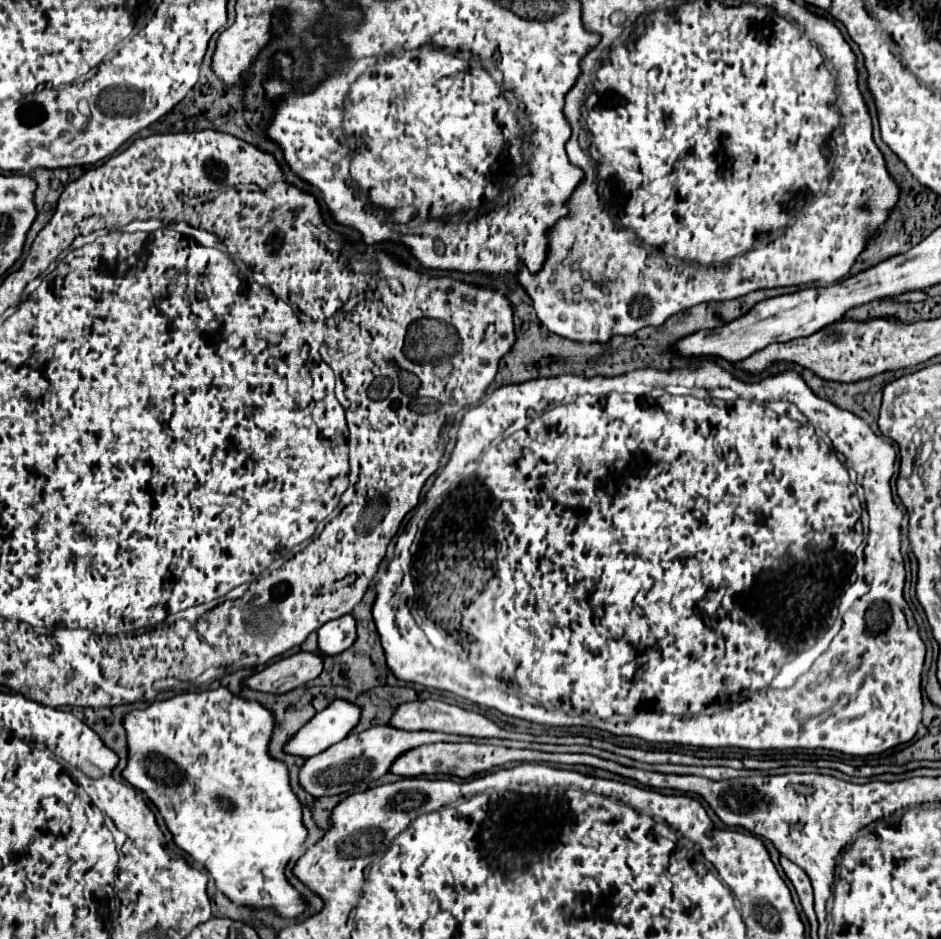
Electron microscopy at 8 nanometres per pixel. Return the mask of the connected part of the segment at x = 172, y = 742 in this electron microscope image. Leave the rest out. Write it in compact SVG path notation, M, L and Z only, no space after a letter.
M227 688L187 692L169 700L153 702L147 710L133 710L123 719L128 747L128 763L123 770L123 778L137 790L143 790L153 804L157 800L155 806L165 818L175 844L197 862L205 864L213 880L231 878L229 884L225 882L221 884L223 888L219 888L231 902L253 908L275 908L281 916L295 918L305 910L305 902L287 882L283 870L287 860L297 852L299 844L307 836L307 830L301 824L301 802L289 786L287 770L239 770L287 768L283 762L277 762L267 754L273 726L275 720L267 708L259 706L259 702L243 700Z

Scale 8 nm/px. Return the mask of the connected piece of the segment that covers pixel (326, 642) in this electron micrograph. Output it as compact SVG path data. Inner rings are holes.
M351 614L341 616L339 620L331 620L323 624L319 630L319 652L321 656L341 654L355 642L355 620Z

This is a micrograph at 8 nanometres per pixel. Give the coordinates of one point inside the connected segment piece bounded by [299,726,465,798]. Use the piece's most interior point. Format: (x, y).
(364, 757)

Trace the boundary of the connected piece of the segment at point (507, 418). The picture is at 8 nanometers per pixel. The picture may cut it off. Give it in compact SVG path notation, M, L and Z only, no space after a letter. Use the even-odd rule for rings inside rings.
M703 360L703 364L701 364L701 368L699 368L699 370L669 370L669 372L661 372L661 370L651 370L651 368L647 368L647 370L635 370L635 372L629 372L629 374L623 374L623 376L617 376L617 378L606 378L606 377L605 377L605 378L604 378L604 377L601 377L601 376L597 376L597 377L593 377L593 378L583 378L583 377L581 377L581 376L575 376L575 375L572 375L572 374L563 374L563 376L553 376L553 378L535 378L535 380L527 380L527 382L521 382L521 384L509 384L509 386L501 386L501 388L499 388L499 390L495 390L495 392L493 392L493 394L491 394L491 396L489 396L489 398L485 398L485 400L483 400L483 402L481 402L481 404L479 404L479 406L475 406L475 408L471 408L471 410L467 410L467 412L465 412L465 416L463 416L463 420L461 420L461 422L459 422L459 428L457 428L457 442L455 442L455 448L457 448L457 450L463 450L463 452L451 452L451 458L453 458L453 456L455 456L455 454L457 454L457 456L459 456L459 458L461 458L461 460L455 460L455 462L477 462L477 468L475 468L475 472L473 472L473 474L471 474L471 476L473 476L473 480L471 480L471 484L459 484L459 482L453 482L453 484L451 484L451 486L449 486L449 488L447 488L447 494L445 494L445 496L441 496L441 500L439 500L439 502L437 502L437 506L435 506L435 512L431 512L431 514L427 514L427 520L425 520L425 522L423 522L423 524L421 524L421 530L419 530L419 536L417 536L417 540L415 540L415 542L413 542L413 548L411 548L411 566L409 566L409 568L411 568L411 570L409 570L409 572L411 572L411 582L413 582L413 584L411 584L411 590L413 590L413 592L411 592L411 596L413 596L413 594L415 594L415 590L417 590L417 592L421 592L421 590L423 590L423 592L429 592L429 596L427 596L427 598L429 598L429 600L427 600L427 598L423 598L423 604L419 604L419 606L417 606L417 616L415 616L415 618L413 618L413 616L411 616L411 612L409 612L409 606L407 606L407 600L409 600L409 598L395 598L395 578L393 578L393 582L391 582L391 574L393 574L393 570L389 570L389 572L387 572L387 576L383 576L383 578L381 578L381 580L379 580L379 582L377 582L377 586L375 586L375 592L379 592L379 594L377 594L377 600L375 600L375 604L373 604L373 620L375 620L375 626L377 626L377 630L379 630L379 636L381 636L381 644L383 644L383 650L385 650L385 656L387 656L387 666L389 666L389 668L391 668L391 672L393 672L393 674L395 674L395 676L397 676L397 678L399 678L399 680L403 680L403 682L413 682L413 684L421 684L421 686L425 686L425 688L435 688L435 690L447 690L447 692L453 692L453 694L457 694L457 696L461 696L461 698L467 698L467 700L471 700L471 702L473 702L473 704L479 704L479 706L487 706L487 708L495 708L495 710L499 710L499 712L503 712L503 714L507 714L507 716L513 716L513 718L523 718L523 720L527 720L527 721L529 721L529 722L535 722L535 723L537 723L537 724L540 724L540 725L544 725L544 726L595 726L595 728L599 728L599 730L607 730L607 732L611 732L611 734L625 734L625 736L637 736L637 738L641 738L641 740L647 740L647 742L671 742L671 744L691 744L691 746L705 746L705 748L721 748L721 744L727 744L727 746L735 746L735 748L749 748L749 750L769 750L769 749L777 749L777 750L787 750L787 749L800 749L800 748L802 748L802 749L816 749L816 748L823 748L823 749L827 749L827 750L837 750L837 752L843 752L843 754L851 754L851 756L869 756L869 754L881 754L881 752L885 752L885 750L889 750L889 748L895 748L895 746L899 746L899 744L905 744L905 742L909 742L909 740L911 740L911 738L913 738L913 736L915 736L915 732L917 732L917 728L919 728L919 724L921 724L921 712L923 712L923 694L921 694L921 672L923 672L923 662L925 662L925 644L923 644L923 640L921 640L921 636L919 636L919 628L917 628L917 624L915 624L915 618L913 618L913 612L911 612L911 608L909 608L909 604L907 604L907 600L905 600L905 598L903 598L903 586L905 586L905 568L903 568L903 556L901 556L901 552L899 552L899 548L901 548L901 532L900 532L900 527L901 527L901 522L902 522L902 520L903 520L903 515L902 515L902 513L901 513L901 512L900 512L900 510L899 510L899 509L898 509L898 507L897 507L897 505L896 505L896 504L895 504L895 503L894 503L894 501L893 501L893 496L891 496L891 486L889 486L889 482L891 482L891 476L893 476L893 464L895 464L895 450L893 450L893 446L891 446L891 444L889 444L889 442L887 442L887 440L885 440L885 438L879 438L879 436L875 436L875 434L873 434L873 432L871 432L871 428L869 428L869 426L867 426L867 424L865 424L865 422L863 422L863 420L861 420L861 418L859 418L859 416L855 416L855 414L851 414L851 412L847 412L847 410L841 410L841 408L837 408L837 406L835 406L835 404L831 404L831 402L827 402L827 400L821 400L821 398L819 398L819 396L815 396L815 394L813 394L813 392L811 392L811 390L809 390L809 386L807 386L807 384L805 384L805 382L803 382L803 378L801 378L801 376L799 376L799 374L797 374L797 372L783 372L783 374L779 374L779 376L771 376L771 378L765 378L765 380L761 380L761 382L759 382L759 384L743 384L743 382L739 382L739 380L735 380L735 378L733 378L733 376L731 376L731 374L729 374L729 372L725 372L725 370L723 370L723 368L719 368L719 366L717 366L717 364L715 364L715 362L713 362L713 360ZM427 566L433 566L433 570L431 570L431 572L427 572L427 570L425 570L425 568L427 568ZM827 596L837 596L837 604L829 604L829 606L825 606L825 604L827 604ZM427 602L429 602L429 608L433 608L433 606L435 606L435 608L443 608L443 612L445 612L445 614L447 614L447 616L445 616L445 620L443 620L443 630L441 630L441 632L443 632L443 634L445 634L445 635L443 635L443 634L442 634L442 635L441 635L441 632L439 632L439 630L437 630L437 628L440 628L440 627L441 627L441 625L440 625L440 624L438 624L438 623L436 623L436 626L435 626L435 622L433 622L433 620L429 620L429 618L427 618ZM835 608L838 608L838 611L839 611L839 612L837 612L837 614L839 614L839 615L840 615L840 617L842 617L842 616L843 616L843 614L844 614L844 613L845 613L845 616L843 616L843 628L841 628L841 629L840 629L840 631L839 631L839 632L838 632L838 634L837 634L837 635L836 635L836 636L835 636L835 637L834 637L834 638L833 638L833 640L832 640L832 642L831 642L831 644L829 644L829 645L828 645L828 647L827 647L827 648L826 648L826 650L825 650L825 651L824 651L824 652L823 652L823 653L821 653L821 654L820 654L820 655L818 655L818 656L817 656L817 657L815 657L815 658L813 658L813 660L811 660L811 664L812 664L812 666L811 666L811 668L810 668L810 670L809 670L809 671L808 671L808 672L806 672L806 673L805 673L805 674L804 674L804 675L801 675L801 676L800 676L800 677L799 677L799 678L798 678L798 679L797 679L797 681L796 681L796 682L795 682L795 685L793 685L793 686L792 686L792 687L789 687L789 688L784 688L784 689L775 689L775 688L768 688L768 689L763 689L763 690L761 690L761 688L767 688L767 686L769 686L769 682L771 682L771 680L773 680L773 676L775 676L775 674L777 674L777 672L779 672L779 668L781 668L781 666L783 666L783 664L785 664L785 662L789 662L789 660L793 660L793 658L795 658L795 656L797 656L797 654L799 654L799 652L803 652L803 650L807 650L807 648L809 648L809 646L813 646L813 642L815 642L815 640L817 640L817 638L819 638L819 636L821 636L821 634L823 634L823 632L825 632L825 630L827 630L827 628L829 628L829 624L831 624L831 622L833 622L833 612L835 612ZM815 620L821 620L821 624L819 624L819 626L815 626ZM869 622L873 622L873 634L867 634L867 626L869 626ZM417 624L419 624L419 626L421 626L421 628L425 628L425 630L427 630L427 628L429 628L429 630L433 630L433 638L431 638L431 640L436 640L436 642L432 642L432 641L431 641L431 640L429 640L429 639L428 639L428 640L427 640L427 634L425 634L425 632L423 632L423 630L421 630L421 628L419 628L419 626L417 626Z

